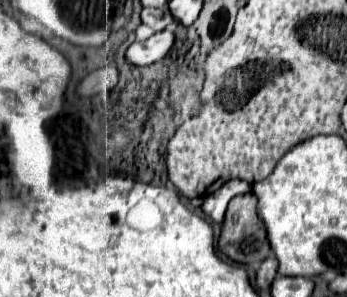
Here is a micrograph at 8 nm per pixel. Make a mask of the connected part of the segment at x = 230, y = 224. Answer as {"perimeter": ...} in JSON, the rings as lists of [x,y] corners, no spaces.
{"perimeter":[[[252,192],[242,194],[242,196],[234,196],[228,204],[224,222],[222,222],[222,230],[220,230],[220,238],[218,238],[218,250],[232,262],[238,264],[252,264],[258,266],[266,256],[270,256],[270,246],[264,234],[264,228],[260,226],[260,218],[256,214],[256,196]]]}

